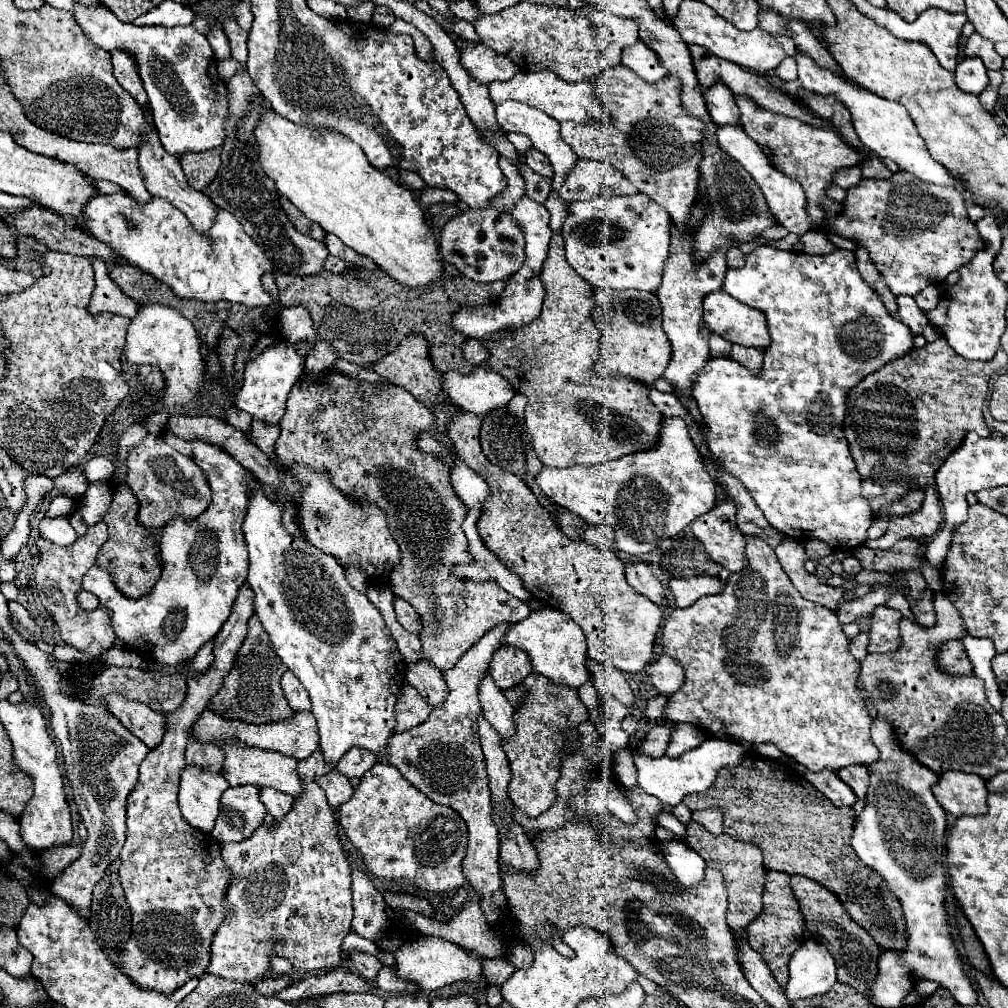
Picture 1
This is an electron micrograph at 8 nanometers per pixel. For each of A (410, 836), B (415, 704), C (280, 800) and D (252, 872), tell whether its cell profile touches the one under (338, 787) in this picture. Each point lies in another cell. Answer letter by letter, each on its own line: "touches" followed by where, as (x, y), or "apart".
A: touches (348, 800)
B: apart
C: apart
D: touches (323, 789)

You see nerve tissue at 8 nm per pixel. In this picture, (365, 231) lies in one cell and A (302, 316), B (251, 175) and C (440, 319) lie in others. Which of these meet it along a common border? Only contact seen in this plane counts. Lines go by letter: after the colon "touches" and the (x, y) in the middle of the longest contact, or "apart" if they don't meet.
A: apart
B: touches (257, 154)
C: touches (402, 283)

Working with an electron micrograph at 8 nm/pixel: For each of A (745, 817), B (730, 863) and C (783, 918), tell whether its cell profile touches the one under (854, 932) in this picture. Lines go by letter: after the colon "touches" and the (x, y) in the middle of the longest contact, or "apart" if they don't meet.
A: touches (842, 905)
B: apart
C: touches (797, 901)

